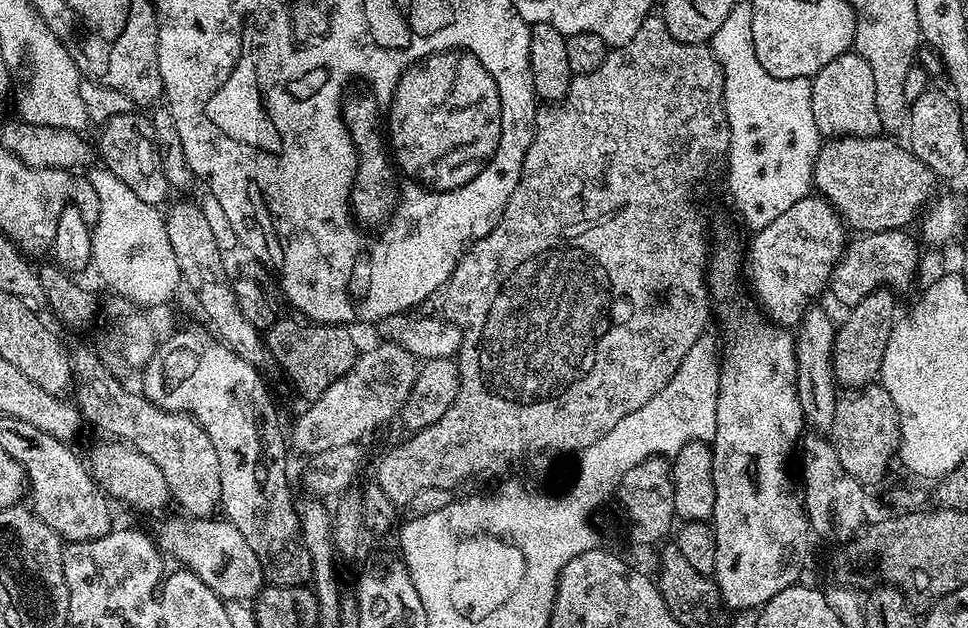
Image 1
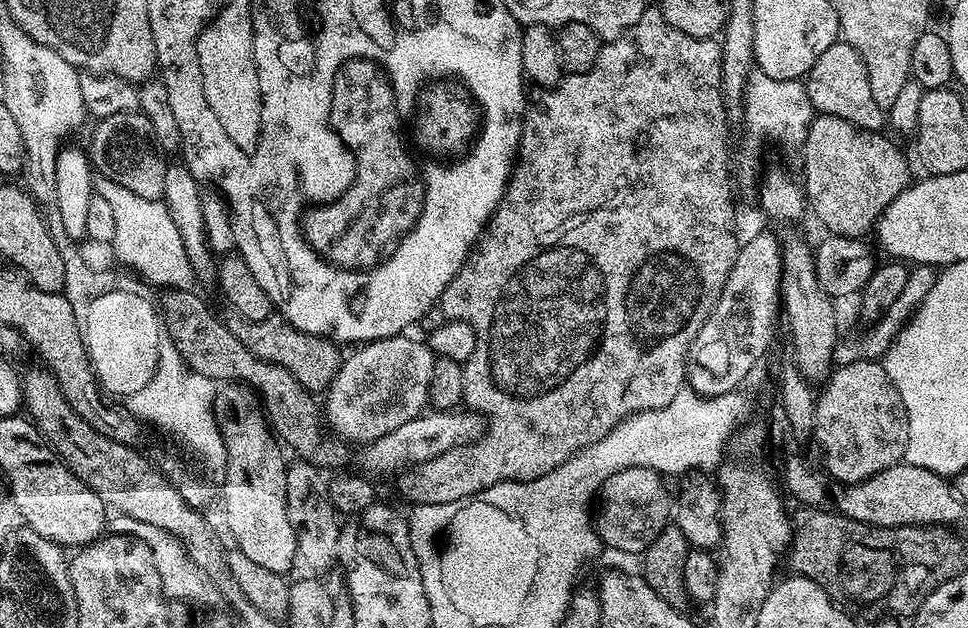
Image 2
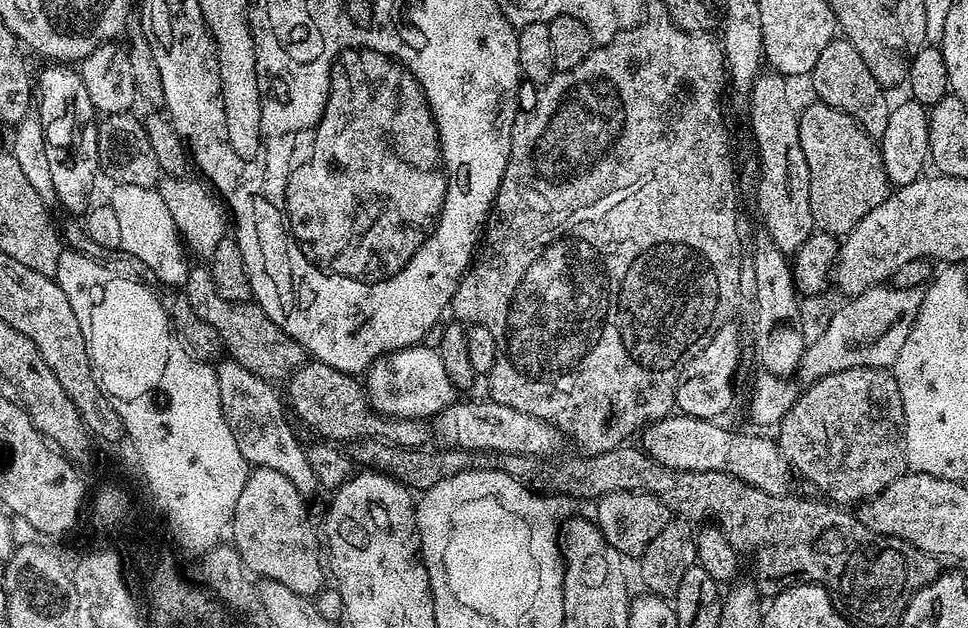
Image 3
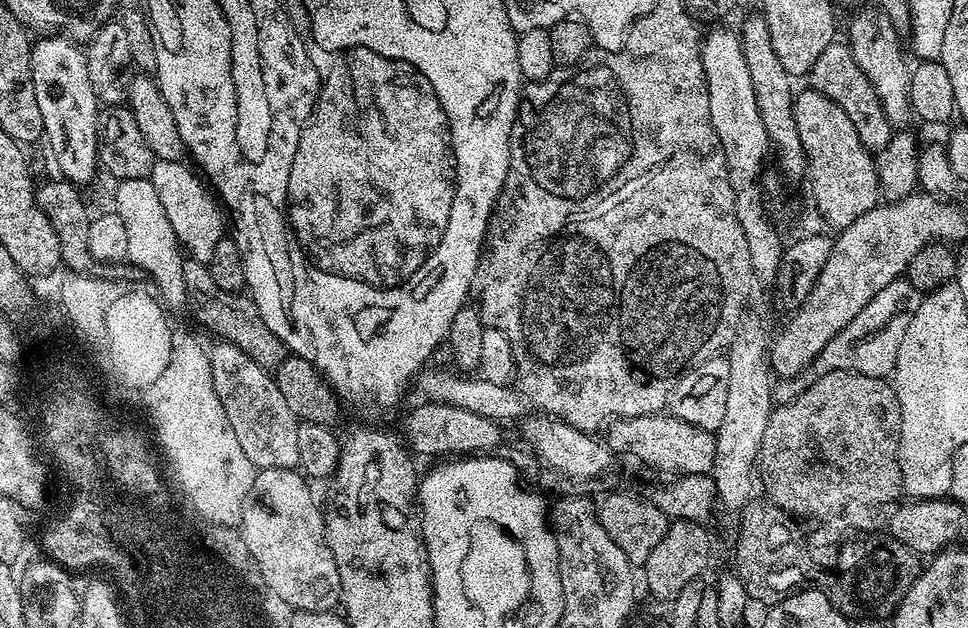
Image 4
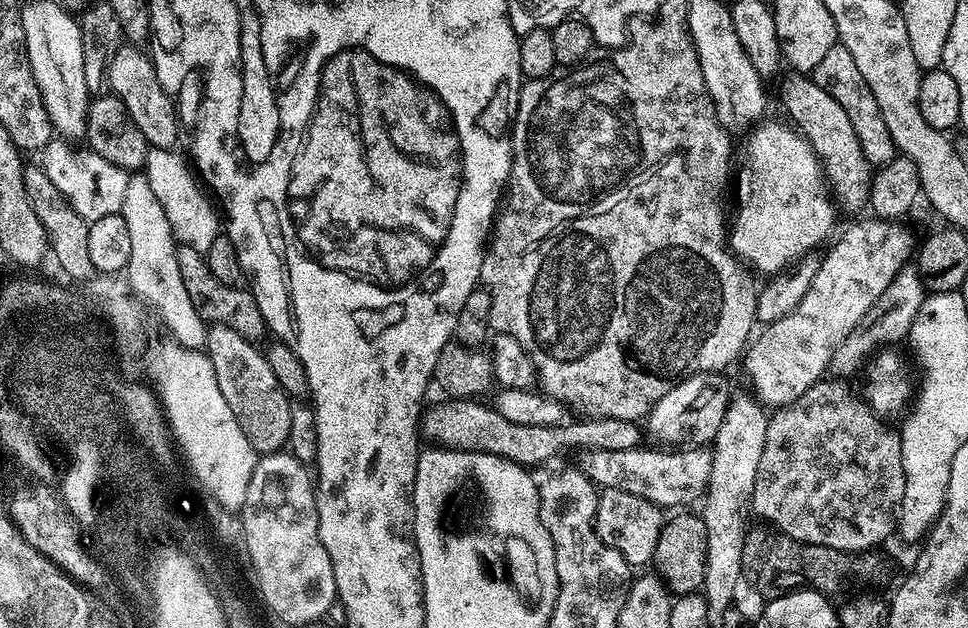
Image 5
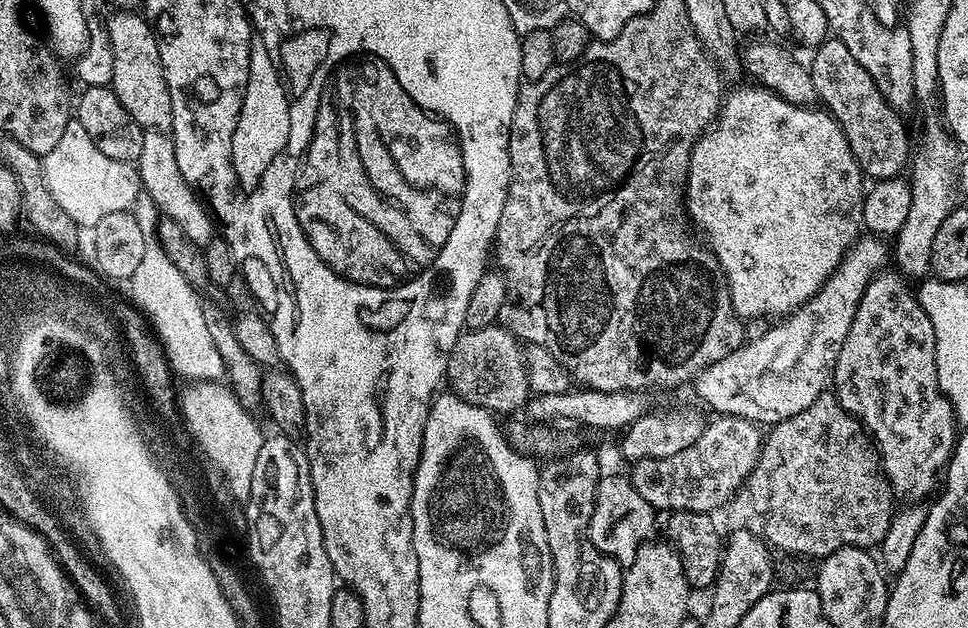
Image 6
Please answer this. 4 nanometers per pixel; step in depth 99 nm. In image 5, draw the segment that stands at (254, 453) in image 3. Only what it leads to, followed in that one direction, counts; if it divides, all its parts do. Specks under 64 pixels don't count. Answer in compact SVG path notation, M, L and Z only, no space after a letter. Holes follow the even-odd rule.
M213 324L208 327L207 342L204 350L211 360L218 387L222 390L228 406L232 408L242 428L246 430L251 444L259 455L268 455L272 452L281 451L286 445L290 432L290 410L292 402L284 388L274 375L274 370L270 368L267 355L253 341L243 338L236 330L231 330L225 324Z

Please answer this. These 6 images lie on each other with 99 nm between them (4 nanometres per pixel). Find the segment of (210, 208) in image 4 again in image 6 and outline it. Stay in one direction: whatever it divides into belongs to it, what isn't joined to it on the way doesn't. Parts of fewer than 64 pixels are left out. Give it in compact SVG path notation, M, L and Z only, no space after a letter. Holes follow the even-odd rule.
M147 129L142 138L142 149L136 161L141 187L145 195L151 197L156 204L157 211L167 219L178 223L182 232L196 245L205 247L214 237L213 217L199 195L189 187L178 170L176 146L169 133Z

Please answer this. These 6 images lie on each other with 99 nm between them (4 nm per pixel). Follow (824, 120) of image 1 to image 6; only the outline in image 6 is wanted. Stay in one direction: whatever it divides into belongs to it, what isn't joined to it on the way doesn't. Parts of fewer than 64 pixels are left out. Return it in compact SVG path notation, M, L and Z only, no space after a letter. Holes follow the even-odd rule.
M825 38L815 45L813 52L816 53L812 56L810 71L815 99L820 99L817 101L836 119L838 126L842 126L861 173L873 181L899 177L910 164L905 117L886 102L874 78L858 66L854 54L850 54L840 40Z

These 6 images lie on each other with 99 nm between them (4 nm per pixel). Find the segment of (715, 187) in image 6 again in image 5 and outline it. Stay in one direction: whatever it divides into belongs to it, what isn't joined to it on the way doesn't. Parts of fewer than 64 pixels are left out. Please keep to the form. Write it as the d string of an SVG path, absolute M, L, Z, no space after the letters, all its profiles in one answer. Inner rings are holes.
M764 118L755 125L757 127L749 134L744 140L744 145L739 145L738 148L738 162L740 158L740 173L736 176L736 217L731 217L730 220L730 248L733 253L753 273L761 272L764 278L772 278L777 274L784 272L792 268L797 261L803 259L804 256L815 253L817 251L816 247L827 238L832 232L832 223L836 220L836 212L838 213L837 205L834 203L834 197L829 189L827 179L824 175L824 167L821 166L820 160L816 157L816 152L812 149L812 144L803 136L799 130L797 130L791 123L783 122L784 124L779 124L776 120L768 120L769 118Z

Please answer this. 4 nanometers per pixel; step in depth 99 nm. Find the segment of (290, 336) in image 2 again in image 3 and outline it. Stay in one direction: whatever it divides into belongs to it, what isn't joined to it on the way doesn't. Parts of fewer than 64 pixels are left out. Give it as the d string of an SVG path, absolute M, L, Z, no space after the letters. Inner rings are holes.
M189 267L182 293L189 299L194 313L208 322L221 336L223 351L246 370L269 382L283 381L285 377L306 363L304 347L290 338L261 310L260 305L249 301L226 301L218 294L207 267Z

